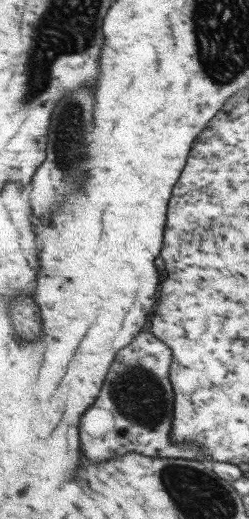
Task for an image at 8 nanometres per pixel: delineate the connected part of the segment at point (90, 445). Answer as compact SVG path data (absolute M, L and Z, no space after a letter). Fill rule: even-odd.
M144 331L140 333L140 337L136 337L132 345L128 345L128 349L120 349L120 357L115 358L116 365L112 365L112 373L107 373L108 381L104 381L104 389L100 388L100 401L96 401L96 405L91 405L84 412L84 425L80 425L80 441L84 441L84 455L90 461L102 461L106 457L136 452L148 457L188 459L205 463L206 454L200 444L174 442L171 438L175 393L169 378L172 353L166 343Z

